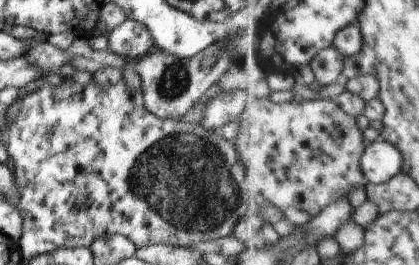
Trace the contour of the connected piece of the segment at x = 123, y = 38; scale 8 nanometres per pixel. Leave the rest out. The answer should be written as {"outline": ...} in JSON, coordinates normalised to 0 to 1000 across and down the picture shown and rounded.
{"outline":[[[303,68],[255,125],[258,181],[303,223],[329,226],[365,185],[365,143],[337,83]]]}

